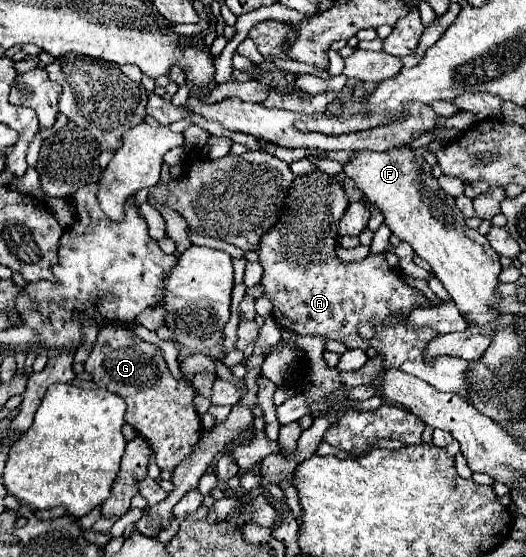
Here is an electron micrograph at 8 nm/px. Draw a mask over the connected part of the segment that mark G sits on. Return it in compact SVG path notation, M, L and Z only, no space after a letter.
M104 326L98 332L96 346L84 362L84 368L92 374L94 382L118 394L126 402L124 420L150 442L160 468L176 468L194 450L202 434L200 416L192 402L194 390L188 382L176 380L168 372L158 346L140 340L128 328Z

